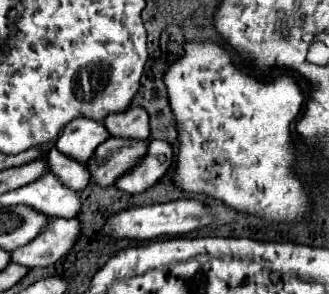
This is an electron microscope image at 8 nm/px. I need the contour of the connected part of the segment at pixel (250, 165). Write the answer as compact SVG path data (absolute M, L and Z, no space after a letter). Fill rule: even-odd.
M188 42L184 56L164 74L164 82L168 86L170 106L176 114L178 138L182 140L172 177L178 188L222 198L236 210L254 212L274 222L296 222L310 210L306 188L292 170L294 152L290 146L290 124L299 117L306 101L294 78L276 76L264 84L244 70L234 68L232 56L224 48L212 42ZM219 157L224 160L222 166L217 164Z

